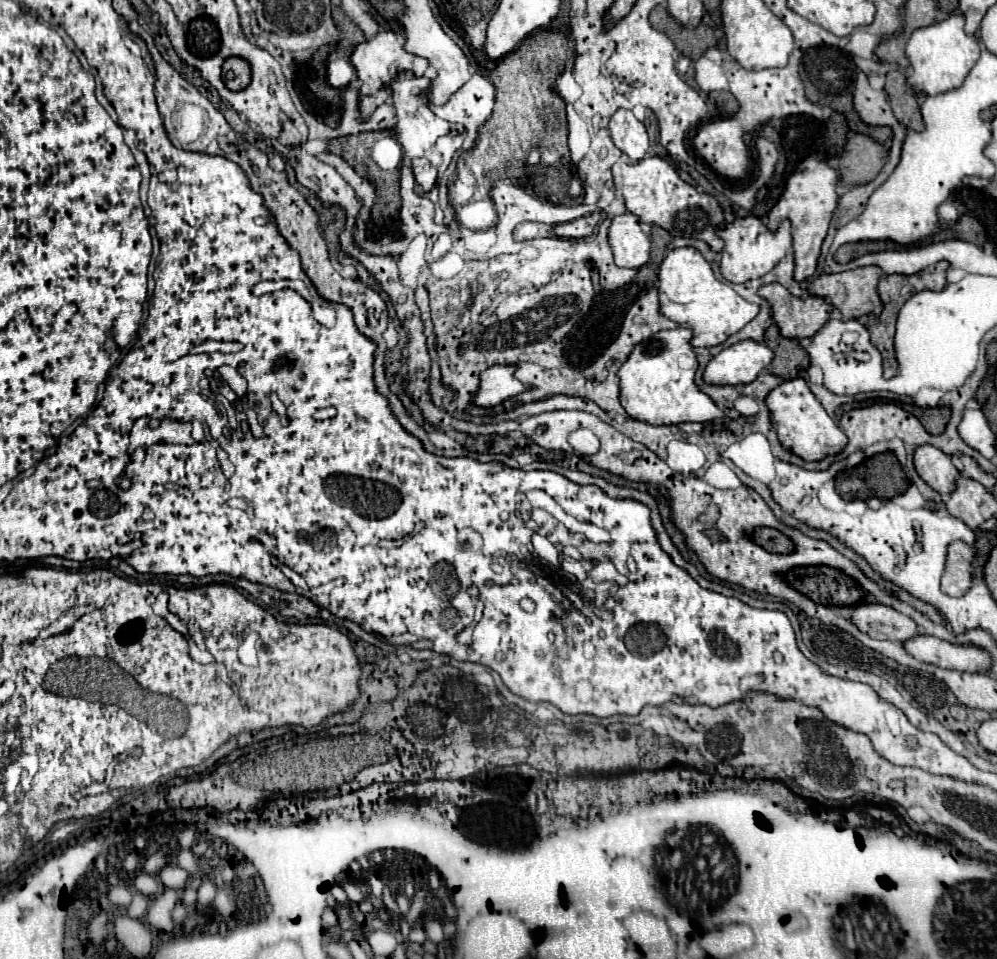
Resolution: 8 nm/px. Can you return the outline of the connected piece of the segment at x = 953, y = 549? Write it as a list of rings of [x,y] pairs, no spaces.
[[[950,542],[948,556],[946,556],[946,570],[944,570],[944,576],[942,576],[942,592],[944,594],[962,596],[970,588],[970,582],[972,582],[972,574],[970,574],[972,558],[974,558],[974,548],[972,546],[968,546],[964,542]]]

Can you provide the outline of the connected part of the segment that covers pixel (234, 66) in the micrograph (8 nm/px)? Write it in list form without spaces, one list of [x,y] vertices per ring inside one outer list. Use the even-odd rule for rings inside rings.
[[[228,58],[222,66],[222,76],[226,88],[230,88],[232,92],[244,90],[250,84],[250,66],[242,58]],[[228,72],[232,72],[232,78],[226,78]]]

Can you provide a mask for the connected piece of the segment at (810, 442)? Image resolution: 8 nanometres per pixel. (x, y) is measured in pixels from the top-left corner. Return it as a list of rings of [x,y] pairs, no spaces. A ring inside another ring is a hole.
[[[794,378],[794,380],[786,380],[780,386],[776,386],[768,398],[766,398],[766,406],[772,414],[772,422],[776,426],[778,432],[778,440],[780,444],[790,450],[794,456],[802,458],[802,460],[824,460],[826,456],[836,456],[840,454],[848,440],[846,434],[836,426],[836,422],[826,414],[826,410],[822,408],[822,404],[814,398],[814,394],[810,392],[808,384],[802,378]]]

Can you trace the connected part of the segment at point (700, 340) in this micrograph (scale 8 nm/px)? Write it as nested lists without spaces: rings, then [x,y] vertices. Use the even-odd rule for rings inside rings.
[[[676,248],[668,252],[658,270],[658,298],[660,312],[666,318],[694,332],[694,338],[690,340],[694,348],[712,348],[724,344],[728,336],[740,332],[758,314],[756,304],[746,302],[732,290],[730,284],[714,278],[710,264],[696,248]]]

